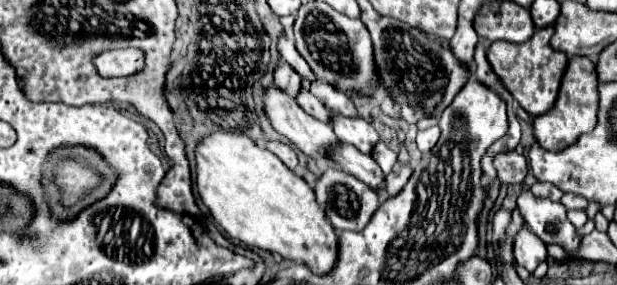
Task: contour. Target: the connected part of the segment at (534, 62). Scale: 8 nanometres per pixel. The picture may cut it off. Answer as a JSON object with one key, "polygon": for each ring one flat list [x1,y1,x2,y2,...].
{"polygon":[[547,26,545,30,537,30,533,34,533,38,523,44,499,40,499,42,493,42,487,52,487,60,493,68,493,72,501,78,501,82,513,94,513,98,521,104,521,108,525,112,529,112,531,116,541,116,551,110,551,106,557,100,563,70,567,68,565,52,553,50,549,44,553,34,555,34,555,28]]}

